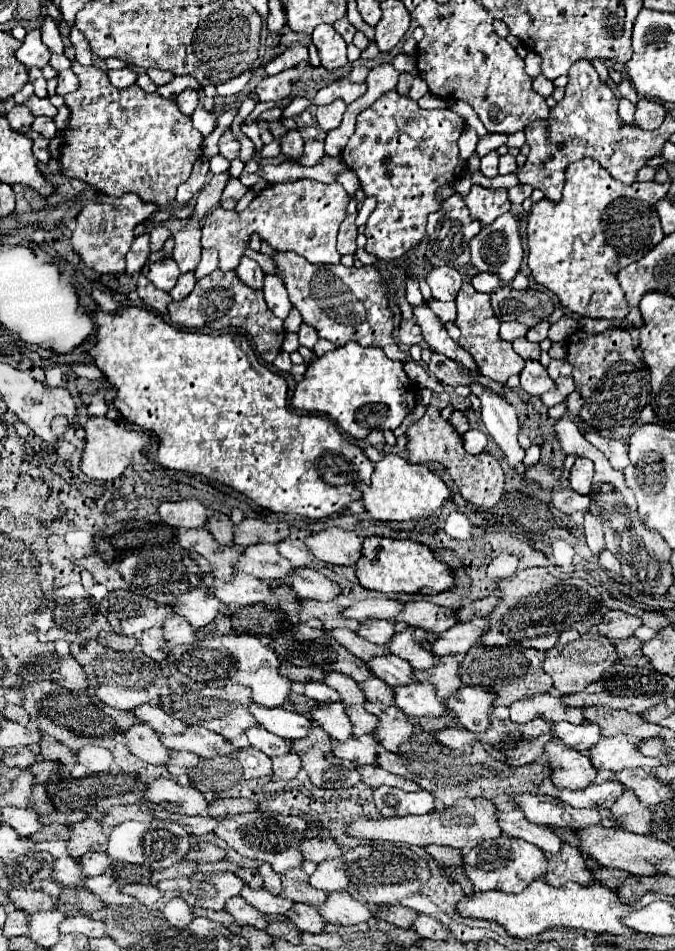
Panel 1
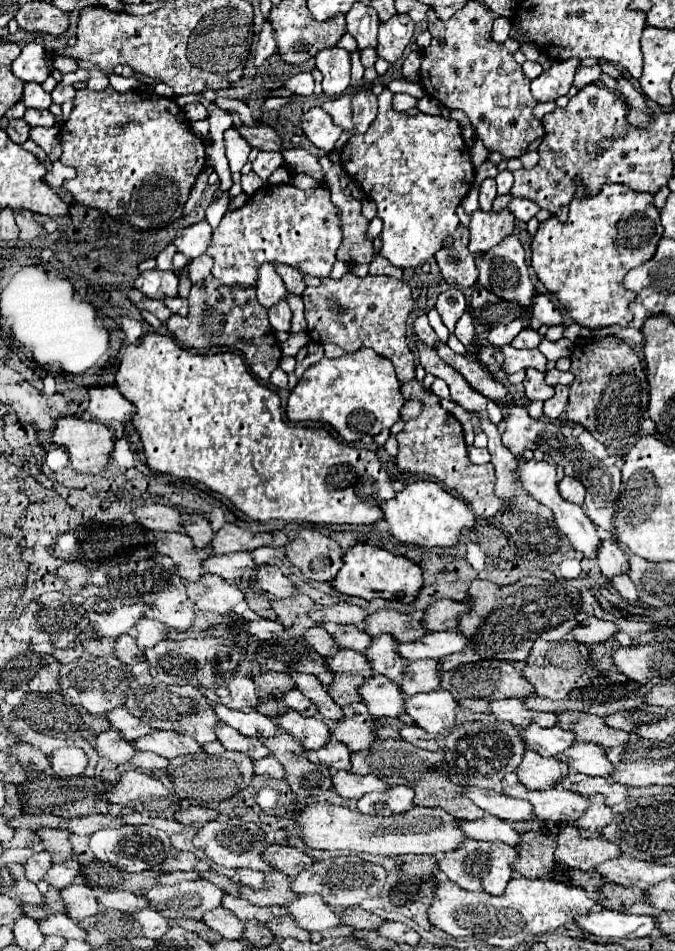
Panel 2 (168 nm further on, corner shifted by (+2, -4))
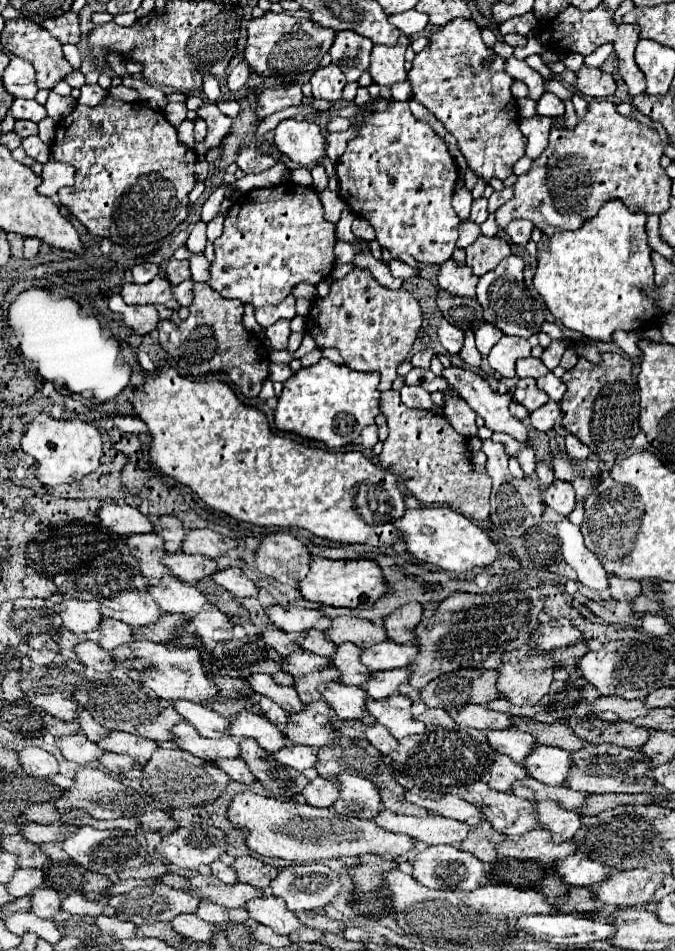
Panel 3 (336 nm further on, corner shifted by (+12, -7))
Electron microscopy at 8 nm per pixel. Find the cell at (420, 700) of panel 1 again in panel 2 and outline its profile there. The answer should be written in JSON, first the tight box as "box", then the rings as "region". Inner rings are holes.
{"box":[358,675,406,717],"region":[[[382,675],[366,679],[358,691],[372,717],[402,717],[406,713],[406,709],[402,709],[402,701],[406,701],[402,689]]]}

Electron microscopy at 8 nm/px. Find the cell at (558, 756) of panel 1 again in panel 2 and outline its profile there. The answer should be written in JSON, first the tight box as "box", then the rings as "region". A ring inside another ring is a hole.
{"box":[516,751,570,789],"region":[[[526,751],[522,763],[516,769],[516,775],[520,783],[524,783],[528,789],[550,789],[558,781],[566,779],[570,773],[570,767],[564,761],[558,761],[554,757],[544,759],[534,751]]]}

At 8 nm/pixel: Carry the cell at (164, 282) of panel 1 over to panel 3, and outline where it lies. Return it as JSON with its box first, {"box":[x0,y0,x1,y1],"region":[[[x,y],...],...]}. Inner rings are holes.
{"box":[120,276,180,310],"region":[[[156,276],[148,284],[124,284],[120,294],[128,304],[134,304],[134,306],[136,304],[164,304],[172,310],[180,308],[180,304],[176,302],[170,290],[170,282],[164,276]]]}

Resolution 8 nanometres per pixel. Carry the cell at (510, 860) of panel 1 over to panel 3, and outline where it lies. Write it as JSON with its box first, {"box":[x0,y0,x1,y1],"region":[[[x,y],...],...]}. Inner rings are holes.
{"box":[412,846,486,890],"region":[[[428,846],[414,856],[412,876],[434,890],[476,890],[484,882],[486,866],[474,854],[462,852],[454,846]]]}

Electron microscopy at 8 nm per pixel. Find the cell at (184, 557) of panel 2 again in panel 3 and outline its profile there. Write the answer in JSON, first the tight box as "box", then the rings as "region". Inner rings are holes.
{"box":[126,534,168,578],"region":[[[132,534],[126,538],[130,554],[140,562],[140,570],[146,578],[160,578],[168,574],[168,568],[160,562],[166,554],[158,534]]]}

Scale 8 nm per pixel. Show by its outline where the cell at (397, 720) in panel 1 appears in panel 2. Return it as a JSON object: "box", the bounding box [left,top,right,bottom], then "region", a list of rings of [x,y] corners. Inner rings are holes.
{"box":[330,703,376,751],"region":[[[352,703],[344,707],[344,719],[330,725],[330,731],[352,751],[364,751],[370,749],[372,741],[376,739],[376,719],[370,717],[362,703]]]}

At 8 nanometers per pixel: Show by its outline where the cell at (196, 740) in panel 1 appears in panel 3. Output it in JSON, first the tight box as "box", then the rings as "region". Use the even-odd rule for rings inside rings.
{"box":[98,732,158,760],"region":[[[110,732],[104,740],[98,742],[98,746],[106,752],[116,752],[116,754],[128,754],[132,758],[144,758],[148,760],[152,752],[158,748],[156,742],[124,732]]]}

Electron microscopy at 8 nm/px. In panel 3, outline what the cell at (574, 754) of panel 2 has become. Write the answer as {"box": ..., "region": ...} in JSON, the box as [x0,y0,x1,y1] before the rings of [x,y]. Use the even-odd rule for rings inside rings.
{"box":[522,746,572,786],"region":[[[536,746],[528,754],[528,760],[524,760],[522,766],[530,778],[534,778],[542,784],[560,786],[560,784],[564,784],[572,762],[570,762],[570,754],[562,748]]]}

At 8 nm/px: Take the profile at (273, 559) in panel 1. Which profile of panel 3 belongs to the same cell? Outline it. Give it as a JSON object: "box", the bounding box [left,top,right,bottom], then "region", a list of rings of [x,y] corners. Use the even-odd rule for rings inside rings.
{"box":[164,552,218,584],"region":[[[174,552],[164,556],[164,566],[170,570],[172,576],[184,580],[188,584],[198,584],[208,580],[218,568],[210,558],[204,556],[190,556],[184,552]]]}

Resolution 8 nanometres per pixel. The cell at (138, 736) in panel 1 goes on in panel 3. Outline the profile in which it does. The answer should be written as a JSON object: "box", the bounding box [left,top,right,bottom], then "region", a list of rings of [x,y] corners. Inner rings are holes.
{"box":[56,734,102,766],"region":[[[82,734],[60,736],[56,740],[56,748],[60,750],[60,754],[66,760],[82,764],[82,766],[84,764],[96,764],[96,756],[102,756],[102,750]]]}

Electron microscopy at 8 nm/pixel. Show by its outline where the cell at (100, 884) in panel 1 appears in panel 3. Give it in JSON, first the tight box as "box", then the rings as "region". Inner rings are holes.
{"box":[30,888,60,920],"region":[[[52,888],[36,890],[30,896],[32,896],[30,912],[34,912],[40,918],[52,920],[54,918],[54,912],[60,910],[60,894],[56,890],[52,890]]]}

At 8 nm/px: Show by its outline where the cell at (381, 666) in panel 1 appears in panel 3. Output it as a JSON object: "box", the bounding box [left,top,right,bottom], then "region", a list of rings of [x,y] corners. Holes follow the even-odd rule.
{"box":[282,652,330,676],"region":[[[292,652],[292,656],[286,656],[282,662],[282,670],[292,676],[304,676],[324,668],[330,668],[330,660],[310,652]]]}

